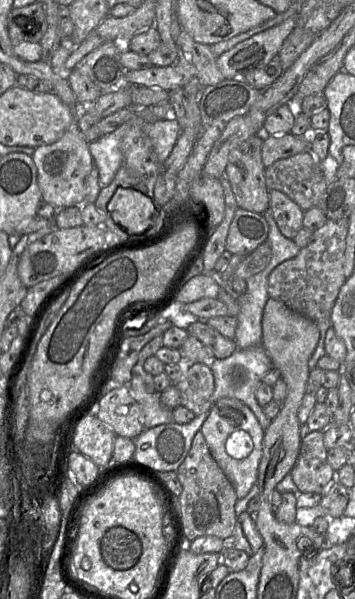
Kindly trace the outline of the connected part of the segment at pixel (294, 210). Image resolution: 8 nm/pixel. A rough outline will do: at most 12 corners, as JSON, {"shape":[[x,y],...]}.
{"shape":[[277,190],[269,208],[280,232],[293,240],[303,227],[304,211]]}

